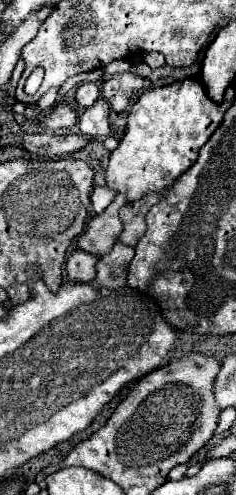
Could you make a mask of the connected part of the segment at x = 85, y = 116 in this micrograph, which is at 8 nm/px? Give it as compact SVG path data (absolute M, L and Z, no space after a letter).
M103 98L81 114L77 128L89 136L109 136L111 133L123 136L125 133L125 128L113 129L109 126L109 104Z

